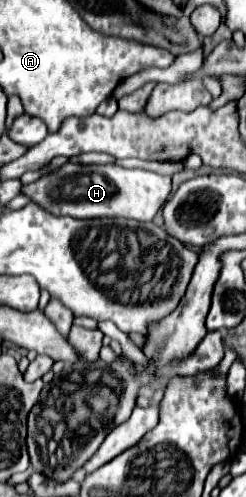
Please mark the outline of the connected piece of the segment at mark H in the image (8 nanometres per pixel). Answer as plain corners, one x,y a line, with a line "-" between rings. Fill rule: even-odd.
69,161
57,173
25,185
23,193
55,215
71,215
75,219
123,217
135,221
153,221
153,217
169,199
171,177
145,169
123,169
117,165
79,165

